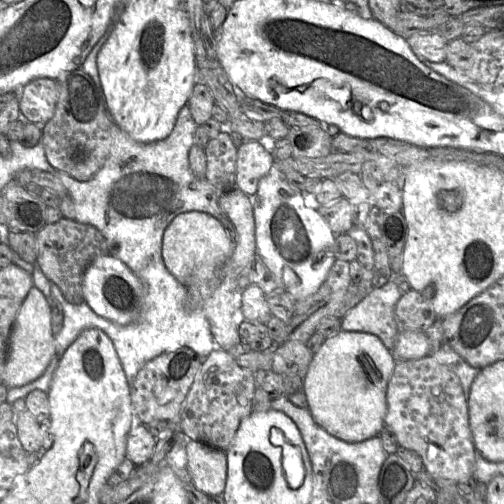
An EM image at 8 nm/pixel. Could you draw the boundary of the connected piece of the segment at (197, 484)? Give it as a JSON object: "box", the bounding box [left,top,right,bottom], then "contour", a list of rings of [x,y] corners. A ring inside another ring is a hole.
{"box":[185,443,227,496],"contour":[[[185,443],[186,476],[194,487],[208,496],[222,495],[227,476],[225,451],[205,443]]]}

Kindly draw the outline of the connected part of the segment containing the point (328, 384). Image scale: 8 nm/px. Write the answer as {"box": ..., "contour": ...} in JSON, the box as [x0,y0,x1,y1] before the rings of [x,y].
{"box":[302,330,395,442],"contour":[[[339,330],[328,336],[313,355],[302,384],[314,421],[347,442],[378,435],[384,425],[387,383],[395,362],[392,352],[373,334]]]}

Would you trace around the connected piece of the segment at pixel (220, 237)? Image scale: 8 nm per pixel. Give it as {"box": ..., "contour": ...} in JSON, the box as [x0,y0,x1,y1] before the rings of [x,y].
{"box":[162,212,235,286],"contour":[[[187,212],[178,215],[167,227],[162,244],[162,257],[167,270],[178,282],[187,286],[190,280],[217,280],[217,271],[232,256],[235,244],[231,242],[221,222],[203,212]]]}

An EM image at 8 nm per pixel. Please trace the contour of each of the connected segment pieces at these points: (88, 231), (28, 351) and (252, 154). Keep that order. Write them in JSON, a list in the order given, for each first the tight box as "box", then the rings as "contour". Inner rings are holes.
[{"box":[36,218,110,305],"contour":[[[61,218],[54,224],[45,225],[36,235],[37,263],[45,276],[60,289],[65,300],[71,304],[79,305],[85,302],[82,282],[90,265],[100,257],[110,256],[109,244],[103,234],[94,226],[82,224],[76,220]]]},{"box":[1,286,55,389],"contour":[[[33,286],[17,314],[7,344],[7,360],[1,383],[7,389],[24,386],[45,372],[54,354],[55,341],[51,327],[51,307],[37,287]]]},{"box":[235,141,274,197],"contour":[[[245,141],[238,146],[235,186],[249,197],[255,197],[260,180],[274,167],[271,145]]]}]

